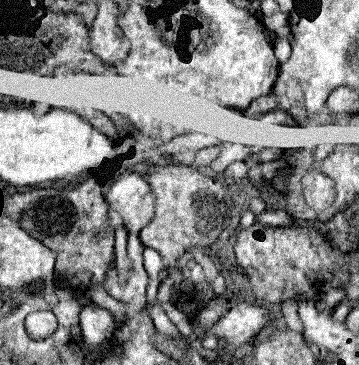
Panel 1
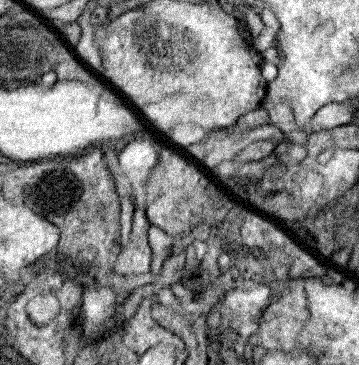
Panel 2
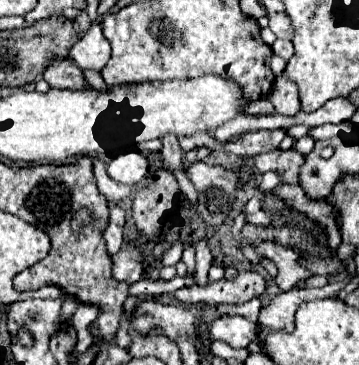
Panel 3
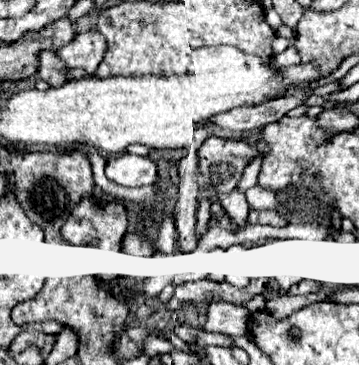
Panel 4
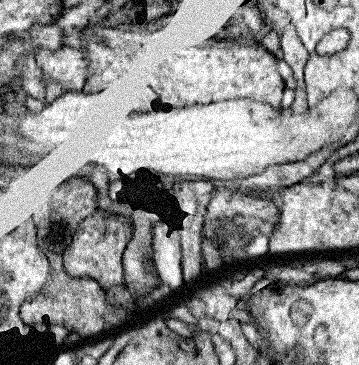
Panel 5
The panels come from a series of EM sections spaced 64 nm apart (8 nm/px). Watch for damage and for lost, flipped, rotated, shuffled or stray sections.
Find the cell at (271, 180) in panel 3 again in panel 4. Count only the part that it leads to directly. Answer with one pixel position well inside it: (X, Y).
(250, 178)

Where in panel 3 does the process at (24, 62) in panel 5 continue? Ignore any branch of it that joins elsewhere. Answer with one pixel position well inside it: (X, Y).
(61, 74)

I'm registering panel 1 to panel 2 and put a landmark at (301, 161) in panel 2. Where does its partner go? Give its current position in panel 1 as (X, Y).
(310, 165)

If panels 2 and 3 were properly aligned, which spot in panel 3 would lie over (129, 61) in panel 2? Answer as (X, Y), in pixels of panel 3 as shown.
(139, 49)

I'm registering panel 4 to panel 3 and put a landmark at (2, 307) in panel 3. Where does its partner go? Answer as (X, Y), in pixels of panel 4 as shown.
(2, 339)

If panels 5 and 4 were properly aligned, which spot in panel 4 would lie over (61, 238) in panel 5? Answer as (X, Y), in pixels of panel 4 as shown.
(53, 207)

